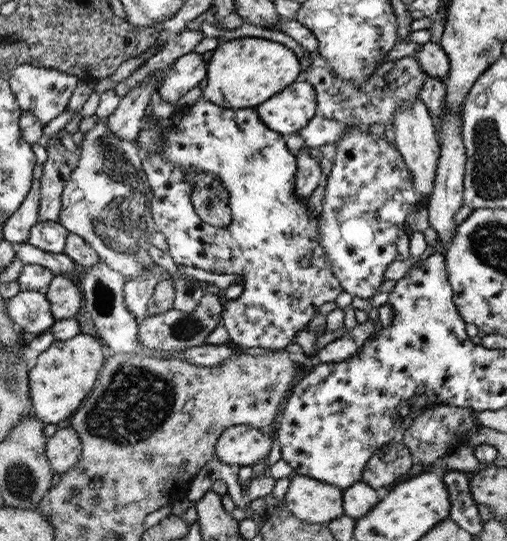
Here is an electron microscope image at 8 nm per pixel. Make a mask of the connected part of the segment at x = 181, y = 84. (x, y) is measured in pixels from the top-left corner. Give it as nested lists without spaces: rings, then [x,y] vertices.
[[[192,51],[179,57],[164,73],[159,94],[162,101],[173,104],[198,86],[206,77],[206,62],[202,55]]]

